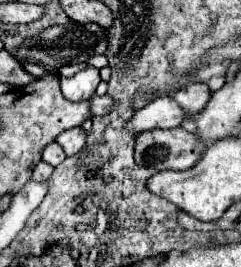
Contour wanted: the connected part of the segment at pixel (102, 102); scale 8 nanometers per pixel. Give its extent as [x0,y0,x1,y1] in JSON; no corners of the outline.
[90,96,112,116]

